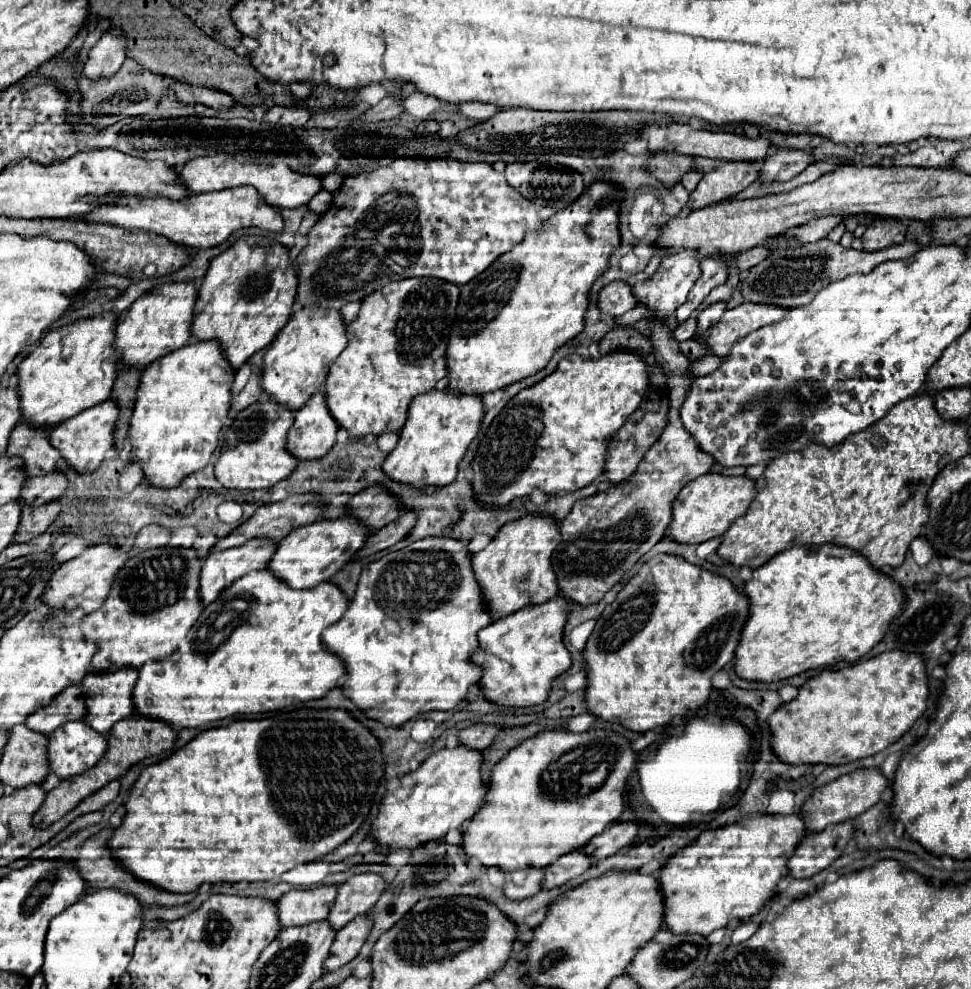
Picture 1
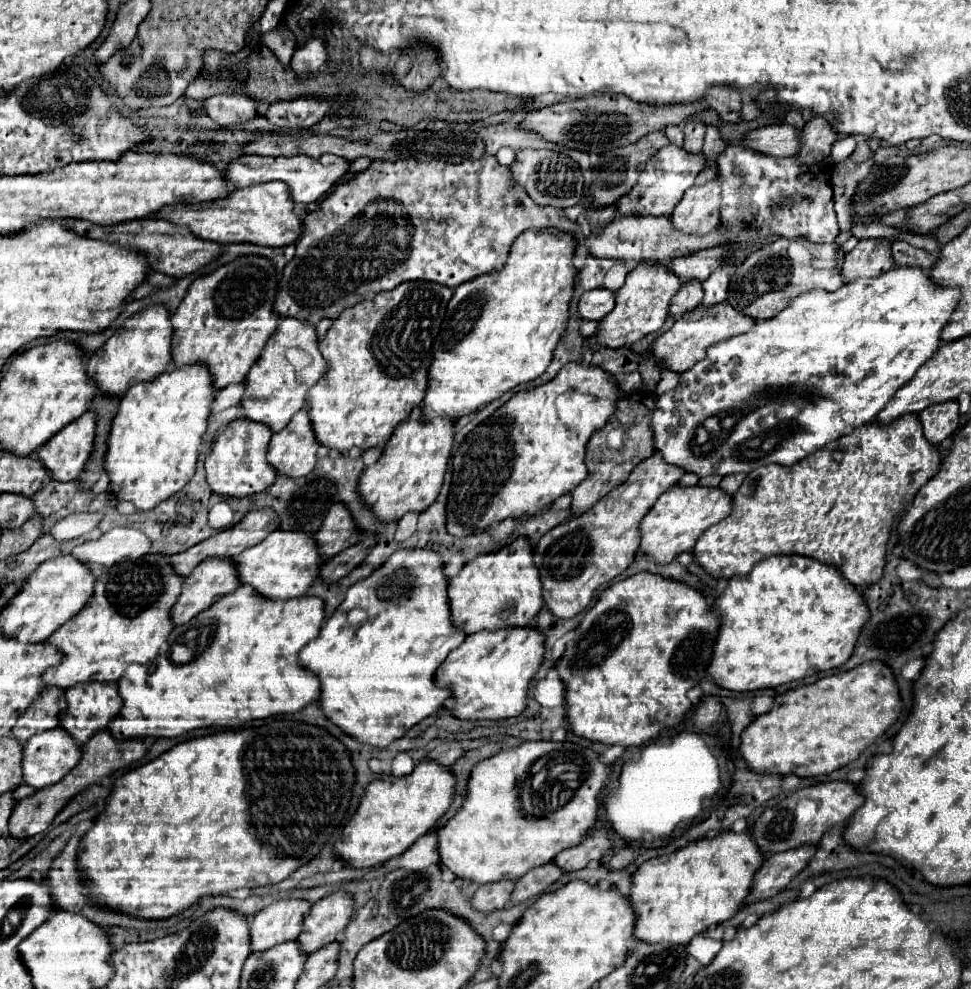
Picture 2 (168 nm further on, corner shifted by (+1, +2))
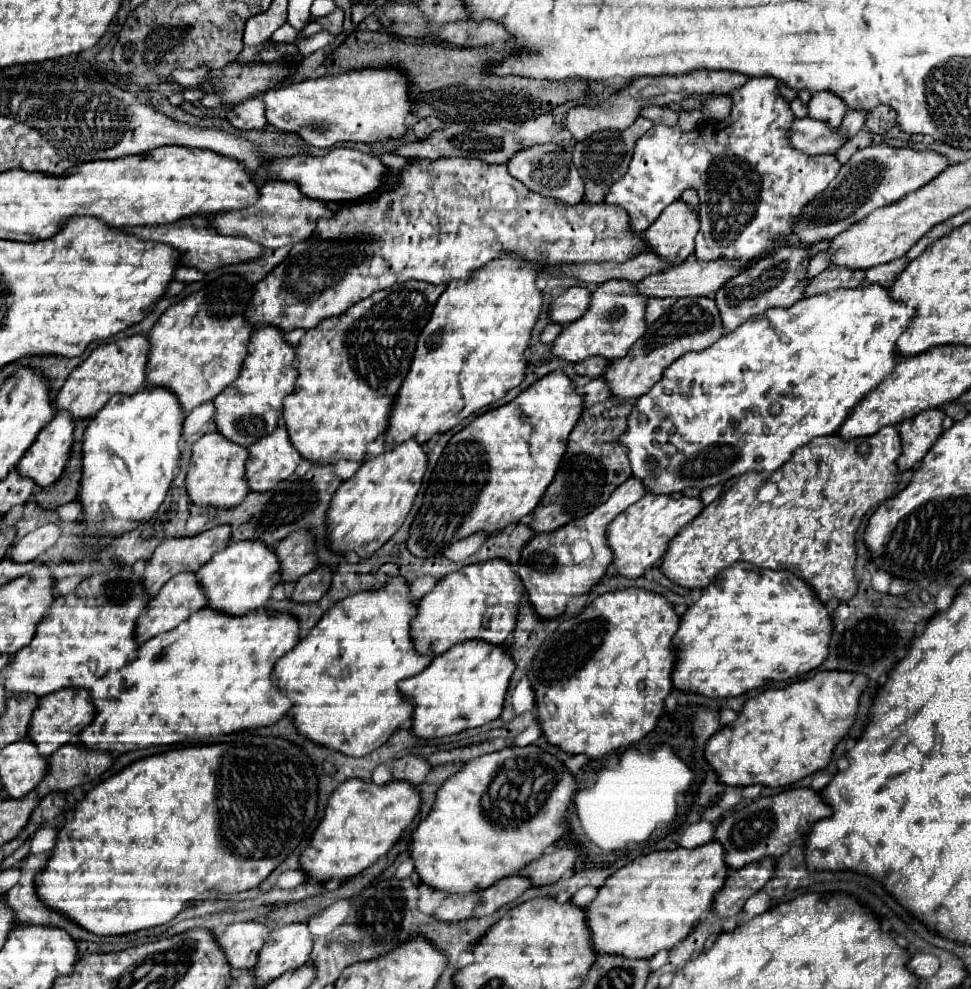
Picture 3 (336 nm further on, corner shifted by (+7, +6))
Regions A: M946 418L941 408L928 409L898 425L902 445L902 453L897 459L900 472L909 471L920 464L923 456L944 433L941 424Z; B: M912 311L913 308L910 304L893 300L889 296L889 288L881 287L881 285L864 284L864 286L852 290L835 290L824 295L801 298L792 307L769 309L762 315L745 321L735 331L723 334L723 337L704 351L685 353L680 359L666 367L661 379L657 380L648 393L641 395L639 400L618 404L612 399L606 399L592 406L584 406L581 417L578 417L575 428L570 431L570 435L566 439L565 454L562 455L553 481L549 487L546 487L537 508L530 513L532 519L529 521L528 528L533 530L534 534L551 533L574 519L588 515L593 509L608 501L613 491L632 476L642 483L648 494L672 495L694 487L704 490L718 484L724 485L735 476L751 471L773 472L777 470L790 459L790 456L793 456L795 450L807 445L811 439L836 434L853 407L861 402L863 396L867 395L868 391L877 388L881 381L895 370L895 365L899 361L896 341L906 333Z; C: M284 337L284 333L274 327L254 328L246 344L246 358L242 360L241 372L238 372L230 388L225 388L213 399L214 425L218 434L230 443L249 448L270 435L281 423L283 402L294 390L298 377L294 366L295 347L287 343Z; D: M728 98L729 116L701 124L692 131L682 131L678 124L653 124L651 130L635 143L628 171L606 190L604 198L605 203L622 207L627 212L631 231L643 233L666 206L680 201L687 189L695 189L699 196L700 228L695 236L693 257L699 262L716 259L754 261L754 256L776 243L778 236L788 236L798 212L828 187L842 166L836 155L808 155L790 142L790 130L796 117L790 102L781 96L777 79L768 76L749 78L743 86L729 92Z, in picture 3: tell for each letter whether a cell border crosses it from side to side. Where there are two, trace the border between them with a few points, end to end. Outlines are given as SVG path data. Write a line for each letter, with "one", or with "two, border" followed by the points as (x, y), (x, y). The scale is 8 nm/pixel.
A: one
B: two, border (634, 402), (627, 415), (625, 429), (617, 439), (625, 447), (625, 454), (632, 475)
C: one
D: one

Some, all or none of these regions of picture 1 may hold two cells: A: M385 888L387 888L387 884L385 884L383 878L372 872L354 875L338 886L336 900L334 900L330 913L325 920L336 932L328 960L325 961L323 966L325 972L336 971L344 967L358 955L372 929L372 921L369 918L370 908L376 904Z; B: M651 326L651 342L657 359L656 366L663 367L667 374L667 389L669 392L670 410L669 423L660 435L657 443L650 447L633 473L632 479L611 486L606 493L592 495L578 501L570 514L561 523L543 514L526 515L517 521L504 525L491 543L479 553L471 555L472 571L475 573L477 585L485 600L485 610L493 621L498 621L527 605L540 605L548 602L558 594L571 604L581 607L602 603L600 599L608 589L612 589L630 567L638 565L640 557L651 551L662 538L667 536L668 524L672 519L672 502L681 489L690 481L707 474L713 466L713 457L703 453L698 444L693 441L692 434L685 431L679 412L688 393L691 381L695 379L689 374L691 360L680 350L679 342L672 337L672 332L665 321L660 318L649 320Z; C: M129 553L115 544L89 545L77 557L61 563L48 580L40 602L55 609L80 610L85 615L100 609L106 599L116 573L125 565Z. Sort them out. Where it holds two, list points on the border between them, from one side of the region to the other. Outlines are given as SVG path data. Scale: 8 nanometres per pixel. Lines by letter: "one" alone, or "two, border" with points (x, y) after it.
A: two, border (368, 914), (359, 914), (336, 932)
B: two, border (559, 523), (560, 541), (550, 556), (550, 564), (559, 593)
C: one

